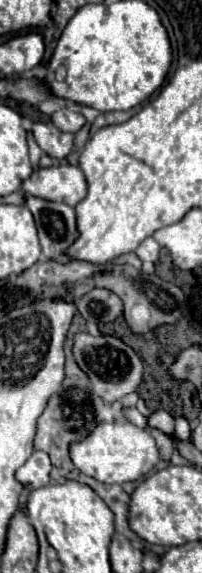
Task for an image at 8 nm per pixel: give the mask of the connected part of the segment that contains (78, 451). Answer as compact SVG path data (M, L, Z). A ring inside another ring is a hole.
M130 422L98 424L84 442L76 442L70 446L70 456L72 456L74 466L82 474L92 476L92 478L106 482L106 484L112 484L112 482L124 484L130 480L140 480L160 460L154 438L146 430L142 430Z

